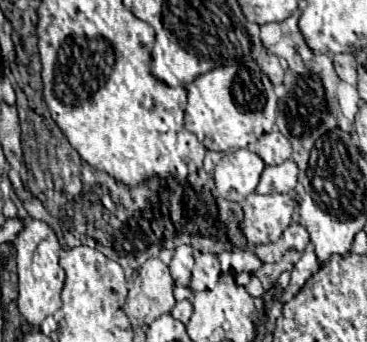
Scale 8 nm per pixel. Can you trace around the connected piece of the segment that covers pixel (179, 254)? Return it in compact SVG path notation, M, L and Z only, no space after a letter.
M179 245L175 249L171 263L169 263L171 277L175 279L175 283L187 285L191 279L191 267L193 267L193 247L191 245Z

